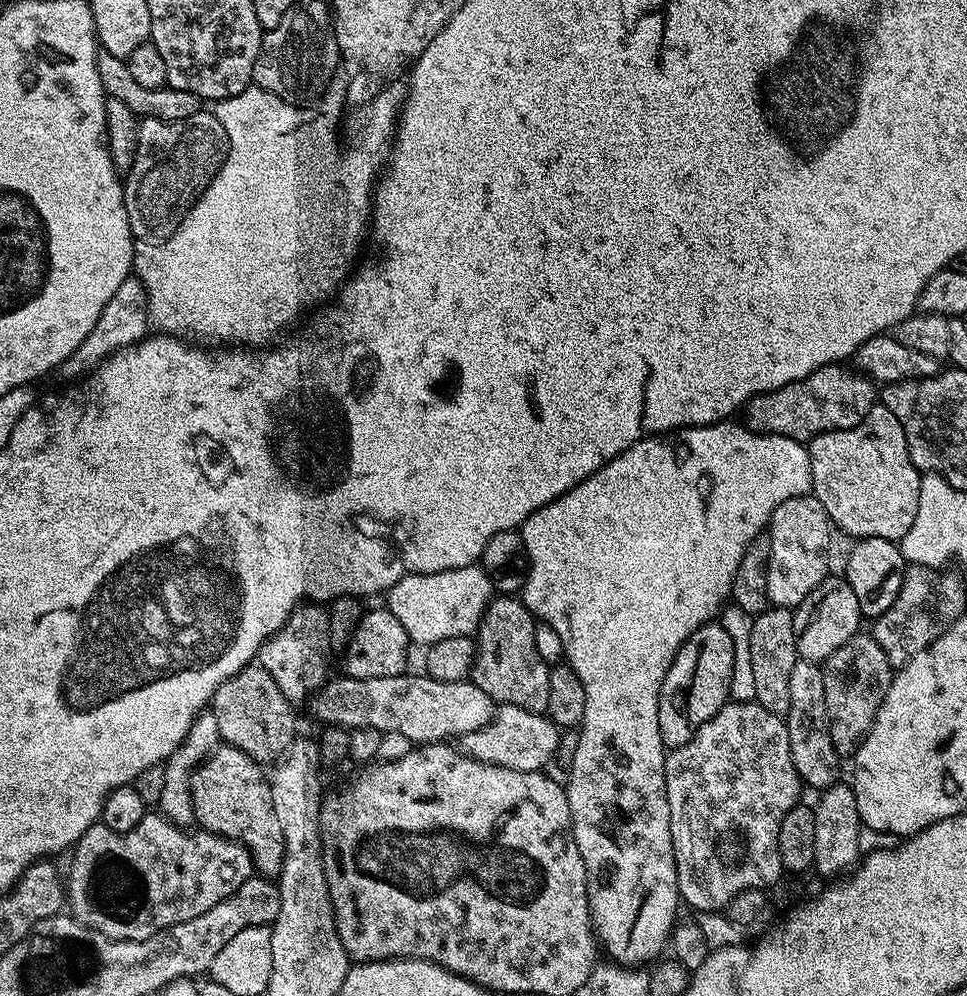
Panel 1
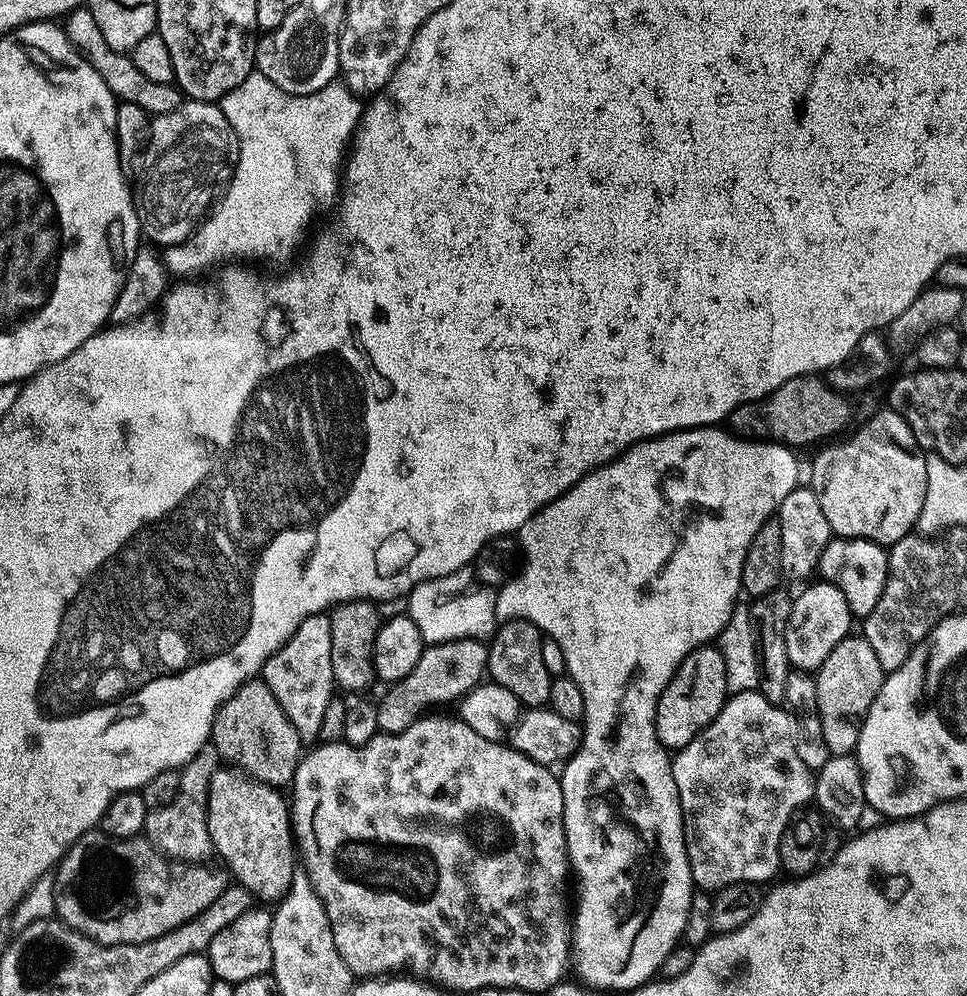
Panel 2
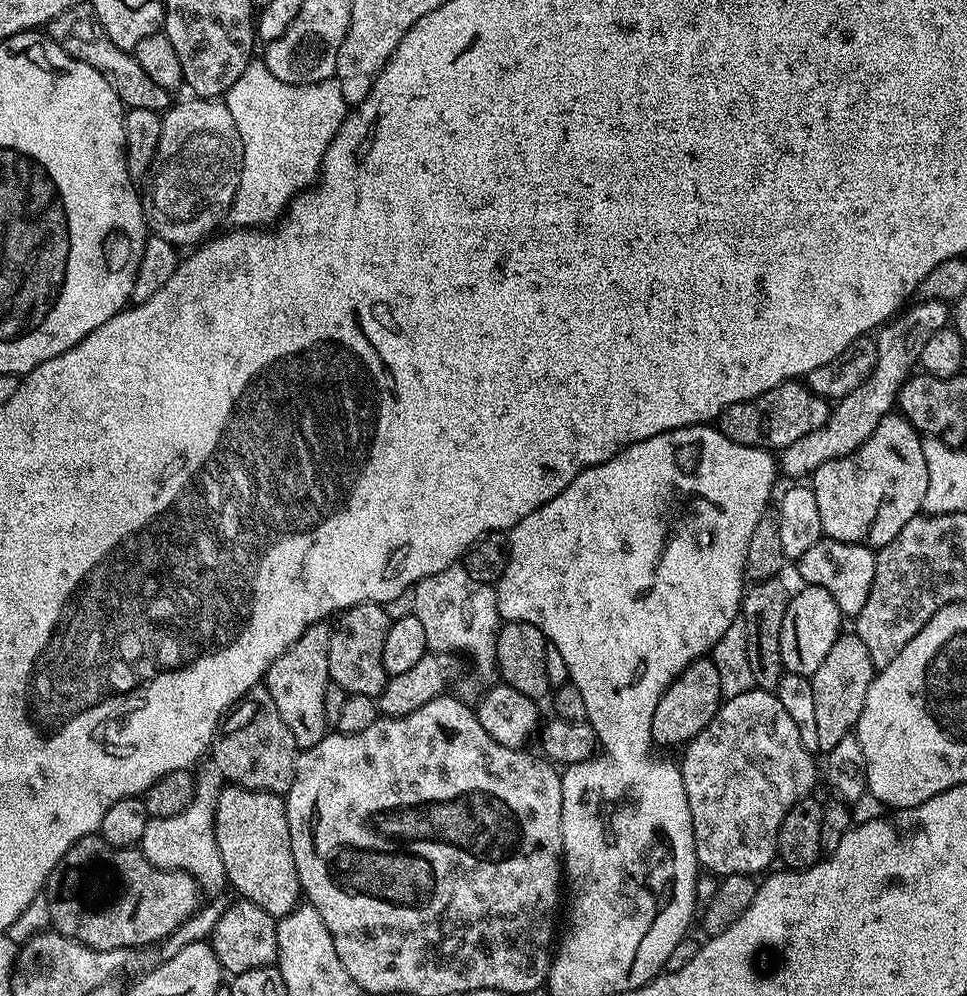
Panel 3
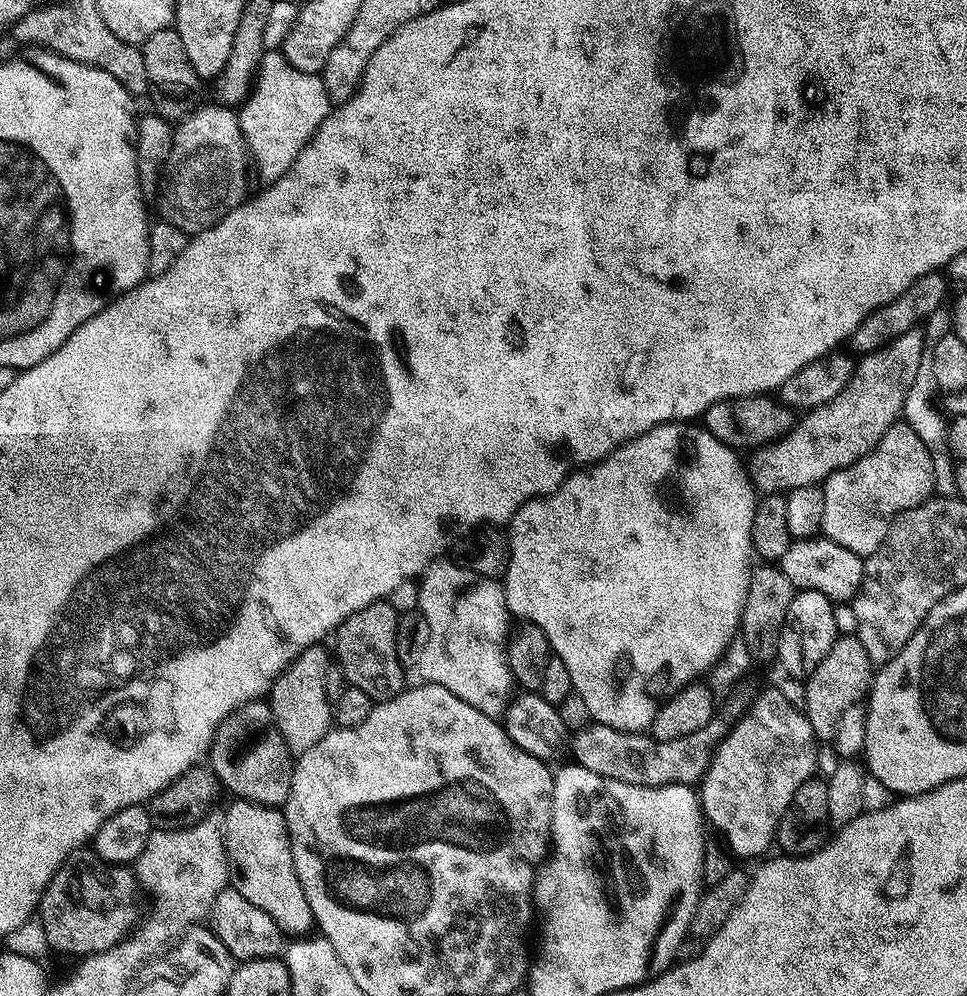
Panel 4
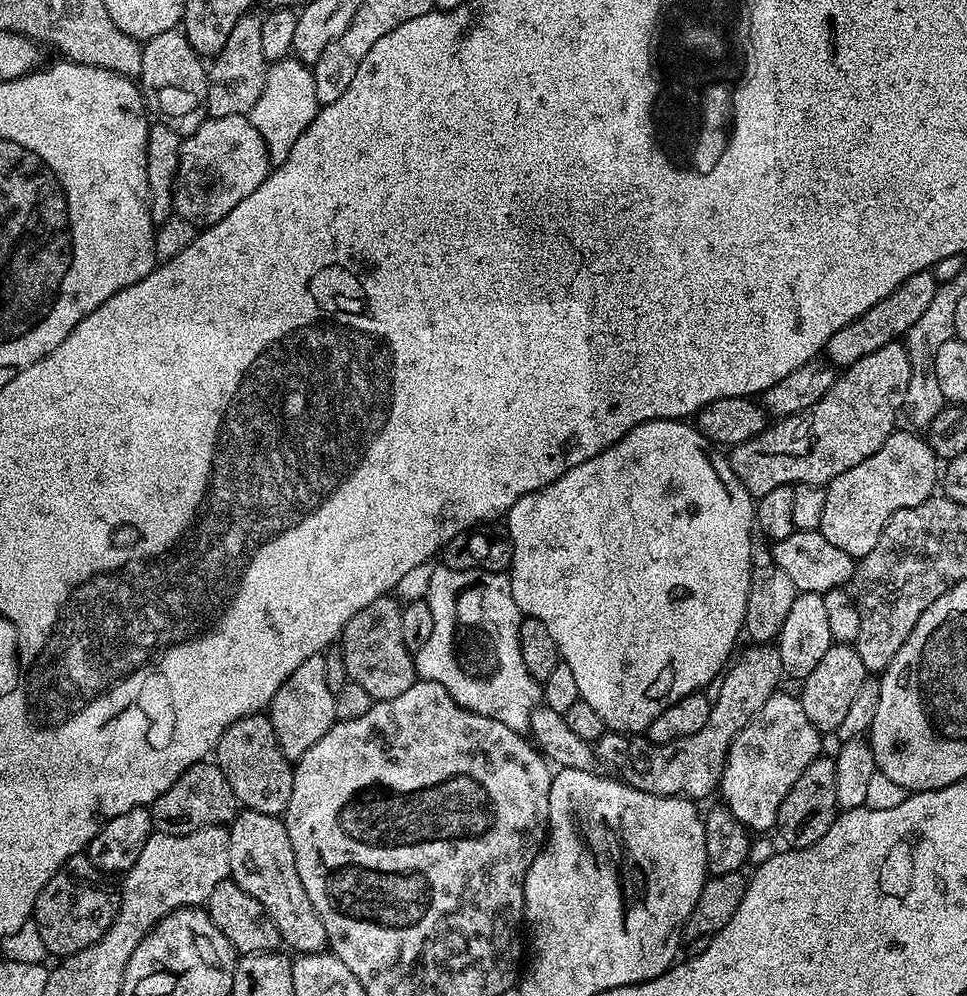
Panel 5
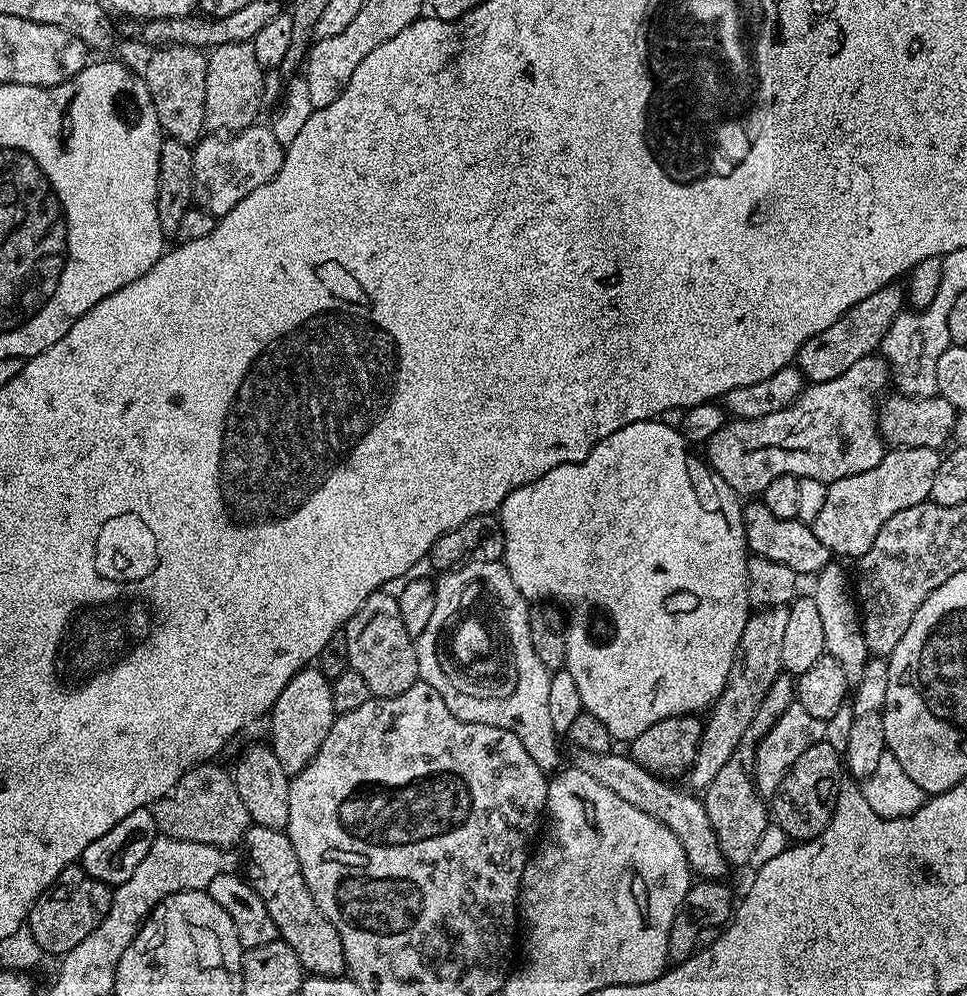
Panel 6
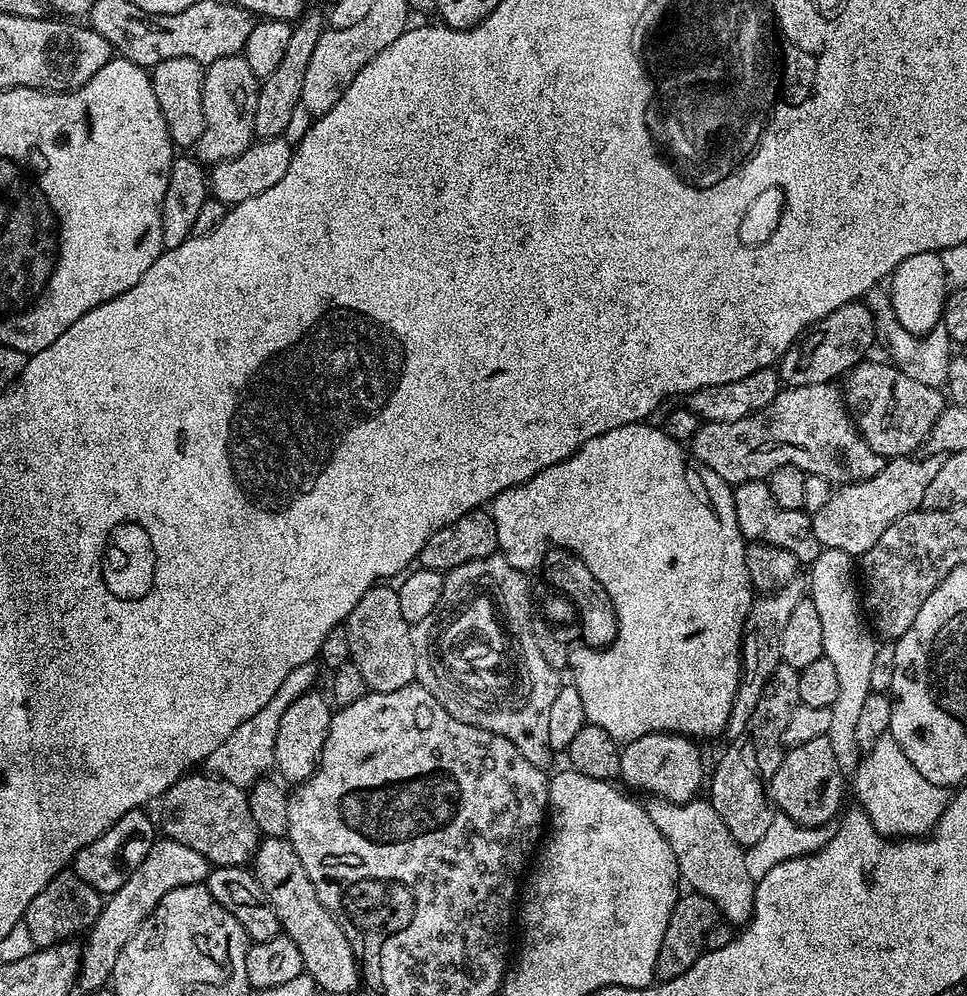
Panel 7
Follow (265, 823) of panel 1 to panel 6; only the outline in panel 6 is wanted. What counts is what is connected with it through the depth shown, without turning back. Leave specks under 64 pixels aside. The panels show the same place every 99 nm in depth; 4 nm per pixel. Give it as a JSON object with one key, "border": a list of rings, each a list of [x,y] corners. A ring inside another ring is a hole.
{"border":[[[252,824],[244,835],[242,848],[248,851],[244,856],[243,875],[258,898],[266,902],[266,910],[270,910],[270,918],[274,918],[279,939],[285,940],[290,950],[298,954],[298,962],[305,973],[314,976],[341,975],[346,968],[342,938],[322,910],[318,910],[287,831]]]}

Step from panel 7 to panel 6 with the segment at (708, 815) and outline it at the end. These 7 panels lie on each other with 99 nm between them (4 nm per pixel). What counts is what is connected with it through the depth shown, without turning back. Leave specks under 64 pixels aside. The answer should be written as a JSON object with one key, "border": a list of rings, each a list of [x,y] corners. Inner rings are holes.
{"border":[[[619,751],[603,752],[602,754],[590,754],[580,752],[577,755],[575,767],[579,771],[590,774],[606,790],[614,790],[622,802],[630,802],[630,806],[638,806],[646,814],[650,814],[658,822],[662,822],[682,842],[682,850],[686,850],[688,865],[693,873],[705,881],[723,881],[724,875],[730,871],[727,858],[722,854],[718,846],[718,838],[714,826],[710,826],[710,818],[704,809],[703,799],[696,800],[689,791],[678,792],[666,784],[660,782],[661,777],[652,772],[647,772],[631,755],[619,756]]]}

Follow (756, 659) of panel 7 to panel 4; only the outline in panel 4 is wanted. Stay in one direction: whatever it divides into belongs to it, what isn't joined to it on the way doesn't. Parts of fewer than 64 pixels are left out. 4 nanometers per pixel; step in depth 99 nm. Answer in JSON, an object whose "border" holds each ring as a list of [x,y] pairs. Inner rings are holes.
{"border":[[[713,718],[694,734],[686,738],[656,740],[644,732],[623,732],[606,726],[589,722],[585,728],[575,729],[570,736],[571,759],[581,768],[590,770],[599,776],[614,778],[618,782],[630,782],[634,786],[666,786],[667,784],[699,785],[704,779],[704,772],[712,760],[716,745],[730,727],[729,721]]]}

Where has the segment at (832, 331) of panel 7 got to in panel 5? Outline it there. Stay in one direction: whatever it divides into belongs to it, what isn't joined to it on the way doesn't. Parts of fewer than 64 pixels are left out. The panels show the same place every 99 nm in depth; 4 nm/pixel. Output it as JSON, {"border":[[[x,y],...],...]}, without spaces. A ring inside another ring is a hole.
{"border":[[[931,271],[910,274],[910,278],[898,290],[886,294],[882,302],[878,302],[866,314],[854,318],[842,330],[838,330],[828,340],[826,349],[827,363],[843,370],[849,368],[858,358],[866,358],[866,354],[874,354],[874,350],[882,350],[882,346],[897,343],[907,337],[910,326],[930,310],[930,301],[934,299],[938,281]]]}

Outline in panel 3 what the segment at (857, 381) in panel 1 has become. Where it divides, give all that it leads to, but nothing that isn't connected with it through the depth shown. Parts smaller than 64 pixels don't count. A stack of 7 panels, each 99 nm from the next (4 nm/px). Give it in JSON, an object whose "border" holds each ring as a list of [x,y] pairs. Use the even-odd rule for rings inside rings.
{"border":[[[787,380],[764,396],[755,396],[753,400],[743,400],[727,408],[718,418],[718,427],[723,436],[730,438],[730,442],[755,448],[783,450],[798,442],[798,438],[806,438],[806,434],[813,433],[820,426],[826,426],[829,413],[829,401],[814,394],[807,383]]]}

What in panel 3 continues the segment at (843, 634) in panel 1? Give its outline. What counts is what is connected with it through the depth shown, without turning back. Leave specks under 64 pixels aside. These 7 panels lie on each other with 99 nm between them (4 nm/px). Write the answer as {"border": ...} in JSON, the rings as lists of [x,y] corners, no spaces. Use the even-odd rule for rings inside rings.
{"border":[[[813,584],[801,587],[801,592],[789,599],[786,618],[782,618],[782,662],[785,672],[811,677],[826,658],[830,646],[842,635],[842,617],[838,602],[826,590]]]}

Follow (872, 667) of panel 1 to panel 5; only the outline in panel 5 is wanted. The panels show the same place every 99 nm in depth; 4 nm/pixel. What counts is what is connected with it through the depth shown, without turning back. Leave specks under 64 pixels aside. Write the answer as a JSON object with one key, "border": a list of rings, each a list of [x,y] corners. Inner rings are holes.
{"border":[[[833,642],[830,650],[822,654],[818,666],[814,666],[814,670],[810,670],[808,677],[799,685],[798,699],[802,702],[802,710],[806,710],[806,718],[810,718],[821,734],[835,733],[842,726],[842,718],[846,718],[862,682],[869,678],[870,674],[866,666],[862,666],[862,658],[858,658],[856,647]]]}

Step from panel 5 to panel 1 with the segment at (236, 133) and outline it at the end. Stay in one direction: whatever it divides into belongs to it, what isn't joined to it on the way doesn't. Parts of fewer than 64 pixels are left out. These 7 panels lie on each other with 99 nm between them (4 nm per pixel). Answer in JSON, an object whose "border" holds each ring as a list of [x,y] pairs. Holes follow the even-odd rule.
{"border":[[[201,110],[178,122],[141,119],[134,162],[122,180],[133,237],[140,242],[159,242],[172,236],[180,219],[214,183],[227,157],[226,130],[211,111]]]}

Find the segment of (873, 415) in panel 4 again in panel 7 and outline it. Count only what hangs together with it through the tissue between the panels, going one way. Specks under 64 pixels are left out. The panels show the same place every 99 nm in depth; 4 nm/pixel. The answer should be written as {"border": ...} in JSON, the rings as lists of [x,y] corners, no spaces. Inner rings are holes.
{"border":[[[835,383],[797,388],[784,386],[774,402],[770,402],[770,406],[746,418],[738,418],[738,422],[701,423],[700,429],[691,438],[690,452],[695,463],[714,470],[714,474],[718,474],[718,478],[722,478],[730,486],[745,484],[751,480],[767,481],[768,475],[778,470],[778,466],[798,466],[809,476],[821,476],[836,486],[853,484],[866,478],[874,478],[874,474],[878,474],[878,470],[882,470],[886,463],[886,457],[870,450],[870,446],[860,437],[846,407],[845,397]]]}

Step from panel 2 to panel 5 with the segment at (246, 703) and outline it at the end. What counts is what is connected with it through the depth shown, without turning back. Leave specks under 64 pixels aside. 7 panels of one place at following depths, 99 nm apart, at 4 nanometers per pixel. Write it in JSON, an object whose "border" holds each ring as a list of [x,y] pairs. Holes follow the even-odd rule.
{"border":[[[267,715],[238,718],[238,722],[230,725],[216,743],[214,760],[247,811],[271,816],[280,816],[286,811],[294,790],[294,764],[286,758],[286,754],[282,754],[278,734],[274,734],[274,726]]]}

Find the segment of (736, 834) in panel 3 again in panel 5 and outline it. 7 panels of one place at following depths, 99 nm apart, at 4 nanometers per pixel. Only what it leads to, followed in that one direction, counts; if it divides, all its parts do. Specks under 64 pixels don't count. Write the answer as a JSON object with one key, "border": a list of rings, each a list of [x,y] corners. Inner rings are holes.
{"border":[[[777,690],[773,696],[766,698],[766,706],[746,722],[746,726],[736,735],[734,742],[730,742],[730,750],[726,754],[724,773],[720,779],[718,796],[721,796],[723,807],[727,808],[738,823],[753,833],[775,829],[778,818],[778,806],[782,806],[782,798],[790,794],[790,786],[798,782],[802,770],[810,766],[817,756],[821,755],[820,740],[822,734],[806,718],[806,710],[802,710],[802,702],[795,695],[785,690]]]}

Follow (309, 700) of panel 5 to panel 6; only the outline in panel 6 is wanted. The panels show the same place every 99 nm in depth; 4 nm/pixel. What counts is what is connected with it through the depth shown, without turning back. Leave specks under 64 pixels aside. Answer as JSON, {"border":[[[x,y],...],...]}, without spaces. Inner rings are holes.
{"border":[[[303,668],[298,674],[294,674],[294,678],[290,678],[290,682],[286,682],[270,713],[270,747],[278,762],[282,764],[282,770],[286,770],[289,777],[297,776],[318,754],[322,742],[326,742],[326,734],[330,734],[337,715],[332,697],[332,682],[320,673],[319,668]]]}

